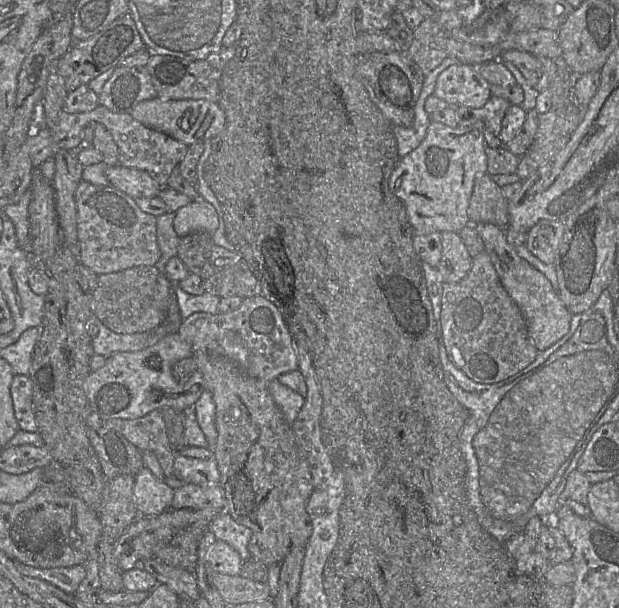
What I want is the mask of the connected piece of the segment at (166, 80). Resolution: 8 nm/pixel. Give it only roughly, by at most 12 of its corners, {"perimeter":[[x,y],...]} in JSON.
{"perimeter":[[235,48],[203,60],[151,55],[145,66],[161,100],[218,103]]}

